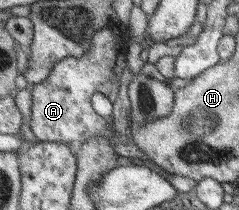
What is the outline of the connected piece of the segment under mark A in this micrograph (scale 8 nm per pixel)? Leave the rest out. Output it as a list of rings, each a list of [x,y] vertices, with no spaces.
[[[110,28],[94,32],[92,46],[86,57],[66,57],[59,60],[43,81],[33,83],[30,97],[29,128],[37,141],[72,143],[76,147],[92,144],[92,138],[107,132],[112,126],[109,117],[96,114],[90,106],[90,97],[99,92],[111,103],[117,97],[120,73],[126,65],[126,46],[110,32]]]

